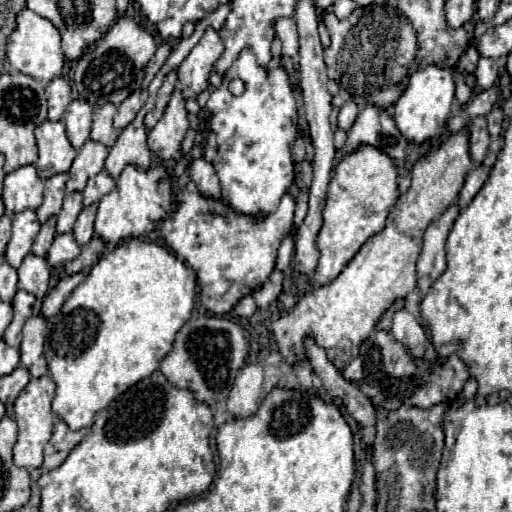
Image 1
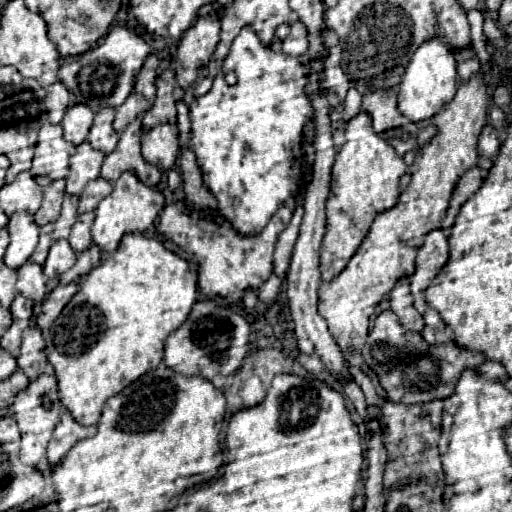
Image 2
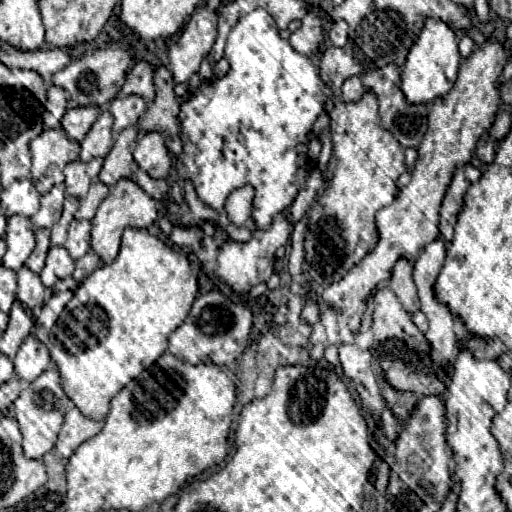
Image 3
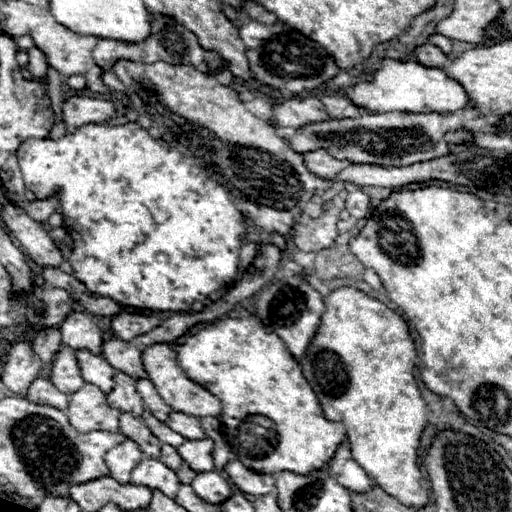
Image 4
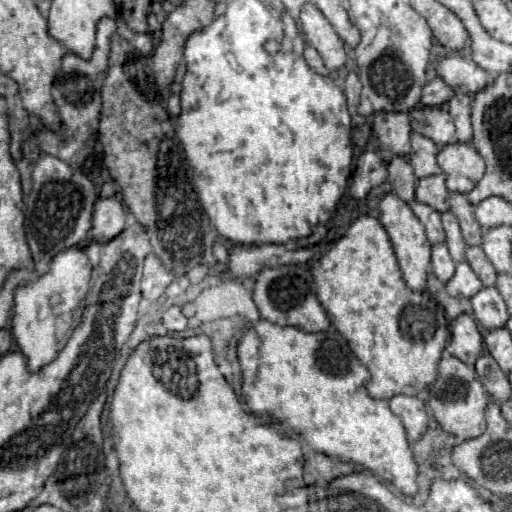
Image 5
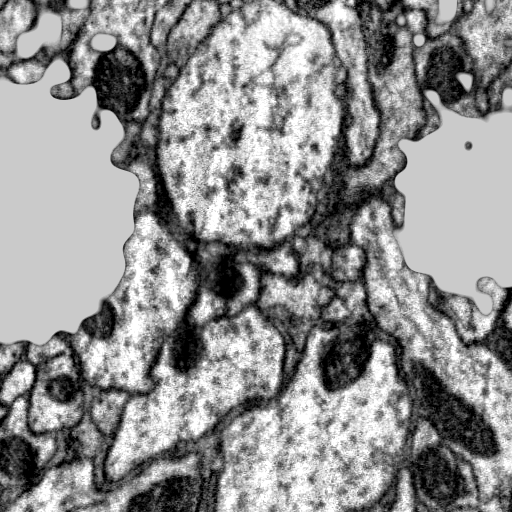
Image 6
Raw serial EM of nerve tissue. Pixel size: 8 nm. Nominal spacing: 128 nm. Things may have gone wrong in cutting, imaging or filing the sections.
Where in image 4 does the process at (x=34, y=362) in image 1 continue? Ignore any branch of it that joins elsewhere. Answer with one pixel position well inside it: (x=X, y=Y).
(x=266, y=506)

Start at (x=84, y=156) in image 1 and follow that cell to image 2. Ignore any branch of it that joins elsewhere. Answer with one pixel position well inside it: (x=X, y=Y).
(x=86, y=166)

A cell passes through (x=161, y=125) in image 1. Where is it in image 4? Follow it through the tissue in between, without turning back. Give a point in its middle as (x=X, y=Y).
(x=127, y=325)

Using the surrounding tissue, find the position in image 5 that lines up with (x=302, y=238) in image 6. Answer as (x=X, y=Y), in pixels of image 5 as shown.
(x=209, y=238)

